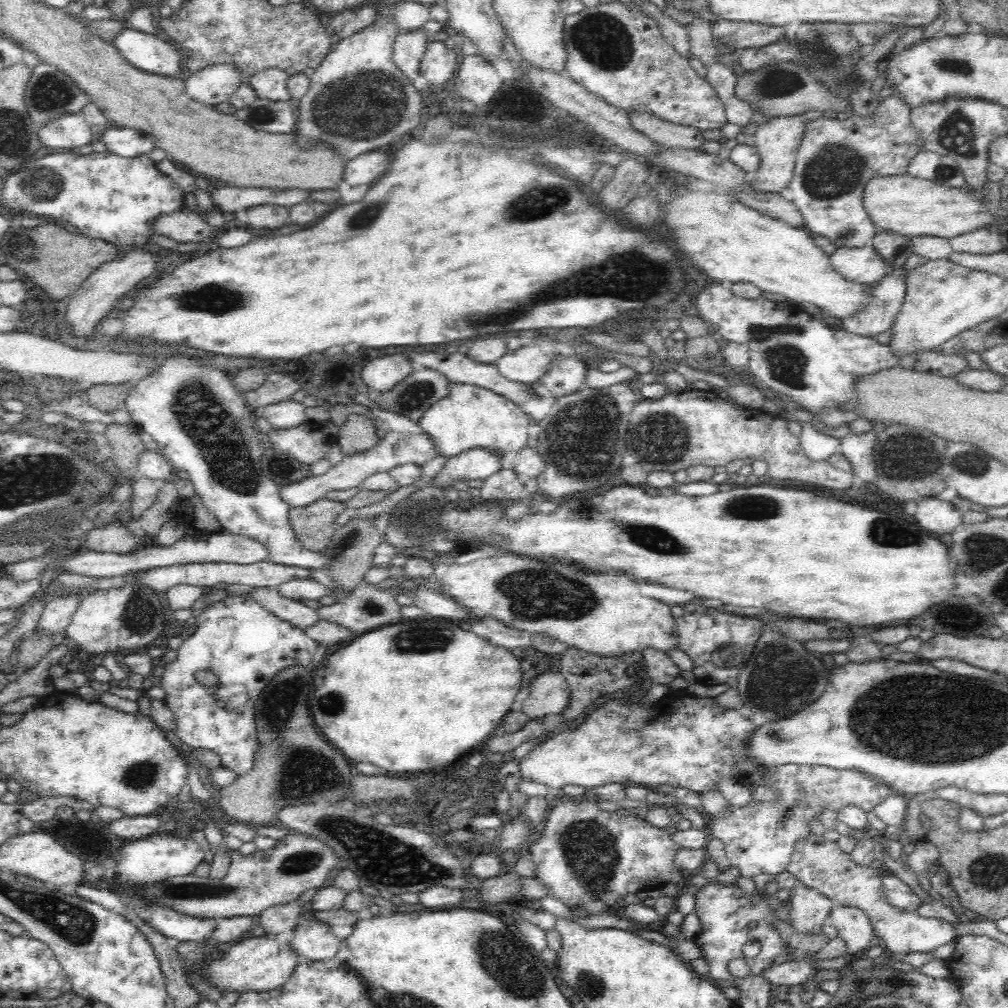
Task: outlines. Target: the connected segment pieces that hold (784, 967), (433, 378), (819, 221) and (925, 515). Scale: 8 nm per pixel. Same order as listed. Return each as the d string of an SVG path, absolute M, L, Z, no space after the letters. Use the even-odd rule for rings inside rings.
M798 958L796 961L787 961L780 965L771 964L762 970L760 977L764 978L764 981L768 981L773 988L784 984L784 986L797 989L814 973L815 970L810 966L810 961L805 962Z
M413 370L391 390L380 393L378 408L416 423L438 400L449 394L448 381L437 371Z
M890 95L881 102L870 118L862 118L853 113L844 116L824 115L808 123L805 126L793 177L787 191L787 196L804 217L804 228L812 235L828 239L836 249L866 246L878 232L862 205L862 190L870 178L884 174L905 175L912 158L920 152L920 146L916 143L919 137L920 134L911 121L910 107L896 95Z
M926 498L918 502L918 508L911 518L920 530L928 534L950 534L954 528L962 524L962 512L950 502L942 502L938 498Z

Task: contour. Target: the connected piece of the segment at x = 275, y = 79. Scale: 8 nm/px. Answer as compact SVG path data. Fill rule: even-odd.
M266 69L255 74L249 85L256 91L257 98L272 101L288 101L291 98L287 89L289 74L280 69Z

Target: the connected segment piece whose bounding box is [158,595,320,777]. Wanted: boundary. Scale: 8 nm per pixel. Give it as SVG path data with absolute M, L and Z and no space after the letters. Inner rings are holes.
M245 595L224 597L221 601L207 605L206 608L195 614L194 632L177 648L177 656L172 662L161 669L158 685L164 689L164 704L174 713L174 731L184 744L192 748L206 748L212 750L220 757L220 764L228 770L232 770L237 776L244 776L252 770L259 740L257 739L257 726L255 721L256 699L260 696L262 688L268 684L268 680L282 668L288 668L290 664L312 664L312 656L319 646L319 642L306 636L302 629L293 628L288 622L268 613L264 607L258 605L252 597ZM209 670L218 676L221 686L227 685L234 690L243 690L248 694L249 704L242 705L240 712L234 710L232 714L220 712L214 706L218 706L216 692L219 687L205 687L196 681L196 672Z

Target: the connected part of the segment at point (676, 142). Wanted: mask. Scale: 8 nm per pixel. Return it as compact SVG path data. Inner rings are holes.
M632 113L629 119L639 133L647 136L653 144L663 148L702 150L702 146L709 139L707 134L698 129L675 125L656 118L650 113Z

